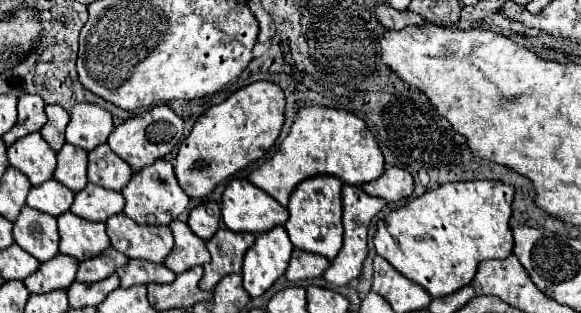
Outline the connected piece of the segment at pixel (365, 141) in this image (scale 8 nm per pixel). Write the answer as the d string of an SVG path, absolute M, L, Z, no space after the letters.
M308 106L296 114L290 134L282 140L278 152L268 162L252 170L248 174L248 180L254 186L262 188L266 194L270 194L276 202L286 206L292 190L306 178L318 174L332 174L344 184L362 186L382 176L382 172L382 150L378 148L374 134L368 130L362 118L346 110L336 110L328 106Z

